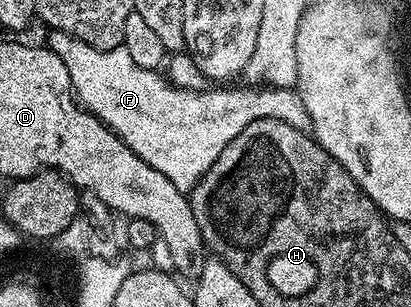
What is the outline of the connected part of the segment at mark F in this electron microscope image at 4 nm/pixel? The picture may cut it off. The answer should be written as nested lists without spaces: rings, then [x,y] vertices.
[[[51,30],[46,34],[46,47],[51,48],[57,58],[65,62],[65,70],[69,70],[75,99],[116,132],[125,146],[141,157],[152,172],[165,174],[171,188],[183,192],[179,194],[190,193],[209,166],[217,162],[221,150],[225,150],[245,126],[261,118],[277,118],[294,128],[307,130],[311,127],[305,106],[294,87],[223,86],[220,92],[178,88],[156,69],[137,66],[129,50],[122,46],[97,50],[89,46],[89,42],[81,42],[64,32]]]

